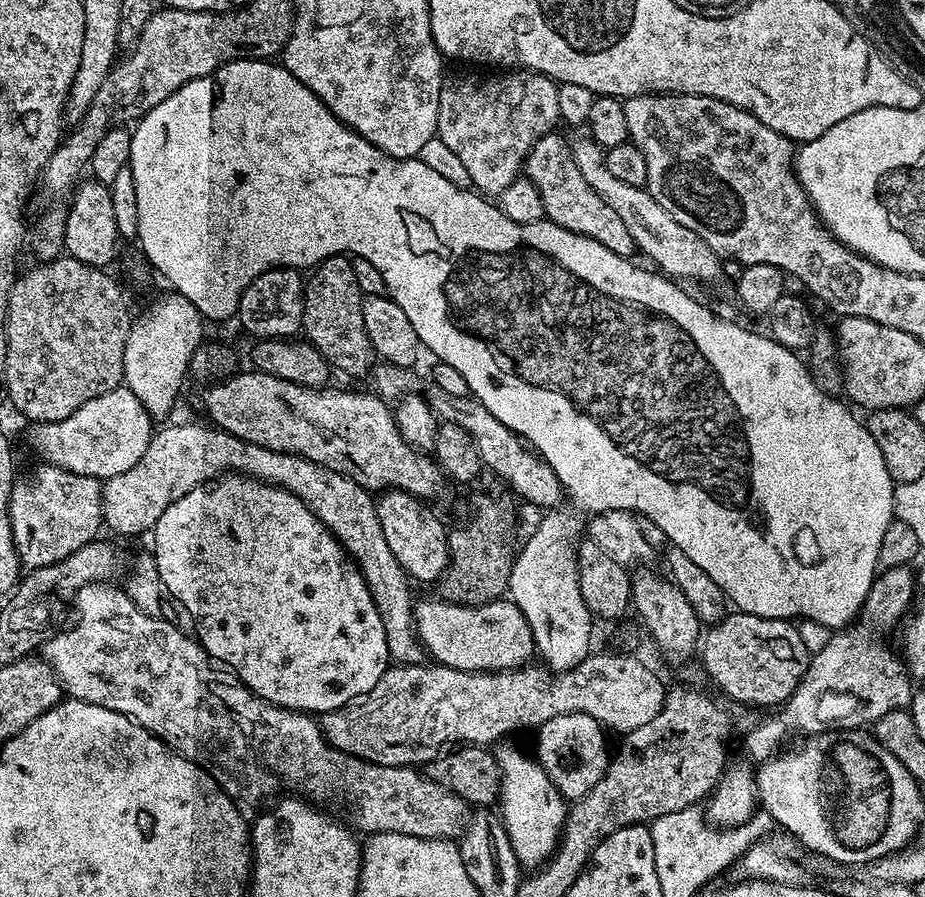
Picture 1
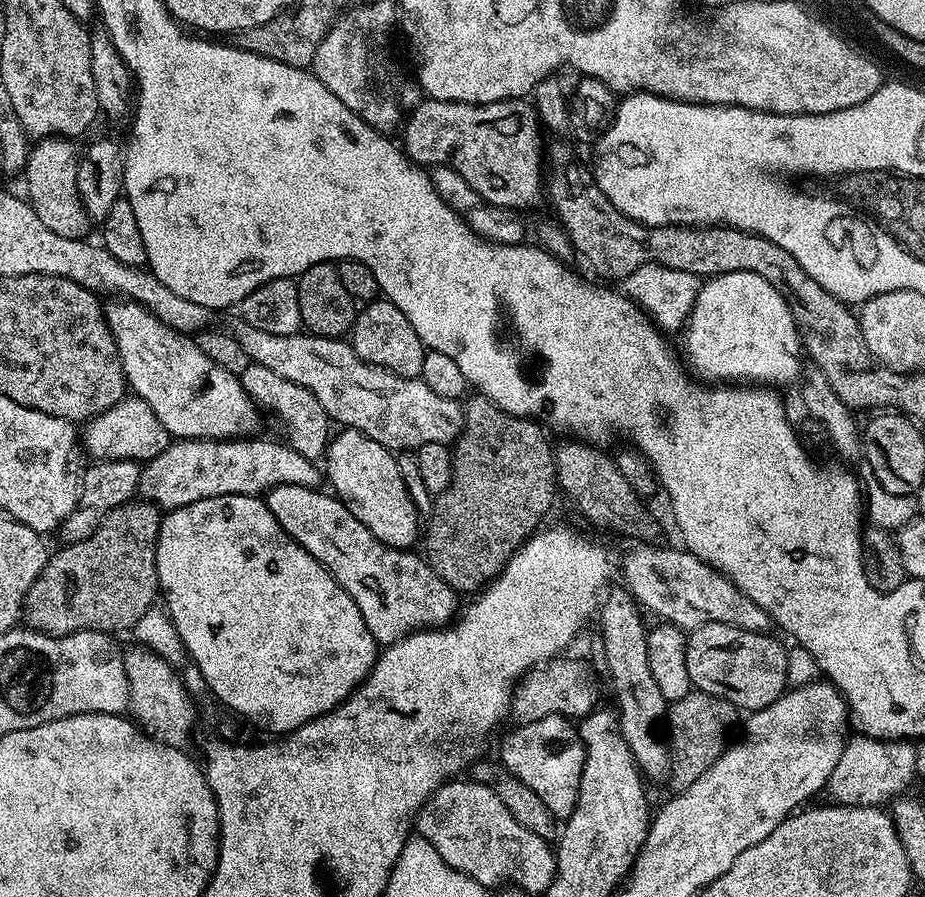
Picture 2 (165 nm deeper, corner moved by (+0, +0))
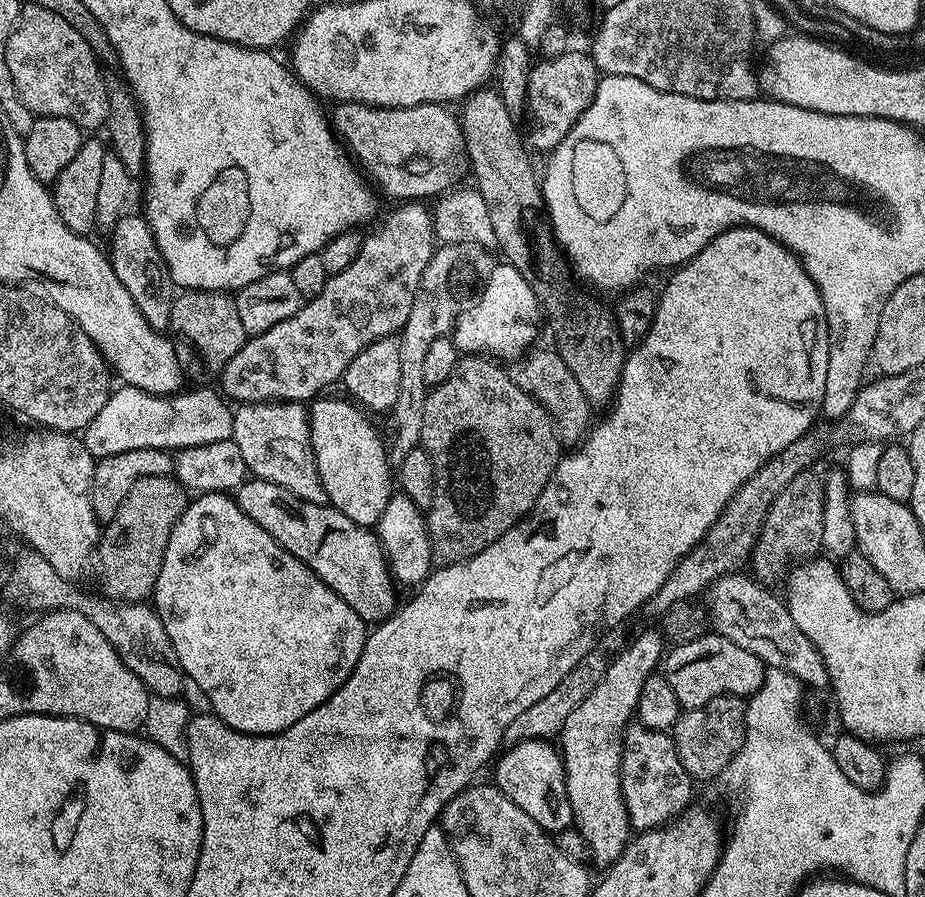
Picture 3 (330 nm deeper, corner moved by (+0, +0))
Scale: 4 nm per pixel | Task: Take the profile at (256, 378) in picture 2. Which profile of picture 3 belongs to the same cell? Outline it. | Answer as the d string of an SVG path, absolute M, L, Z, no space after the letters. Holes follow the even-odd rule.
M277 400L271 404L240 404L233 411L231 439L242 450L247 471L255 479L274 482L274 486L282 486L282 490L290 490L306 502L328 504L312 449L308 408L303 403Z

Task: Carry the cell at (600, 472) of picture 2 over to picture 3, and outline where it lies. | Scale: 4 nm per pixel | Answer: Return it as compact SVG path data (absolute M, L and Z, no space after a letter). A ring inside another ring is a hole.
M535 347L527 353L519 374L516 374L516 381L550 413L553 427L561 443L566 446L579 445L592 424L592 417L590 418L592 405L586 398L582 386L579 386L577 378L566 366L566 362L562 361L560 353L551 347L548 347L549 349L540 347Z

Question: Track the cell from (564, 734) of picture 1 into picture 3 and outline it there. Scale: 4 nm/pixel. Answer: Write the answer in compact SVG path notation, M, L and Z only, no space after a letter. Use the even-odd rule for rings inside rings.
M519 740L499 753L494 783L518 810L523 810L540 829L555 834L573 827L570 798L566 794L564 761L555 743L548 740Z

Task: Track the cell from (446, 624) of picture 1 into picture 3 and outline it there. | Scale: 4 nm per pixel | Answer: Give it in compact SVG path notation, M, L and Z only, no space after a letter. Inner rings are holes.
M244 480L235 490L234 499L242 514L250 514L266 534L273 536L315 576L322 578L322 582L326 582L326 586L330 586L330 590L334 590L334 594L338 594L338 598L342 598L342 602L369 625L387 620L396 611L398 588L384 557L384 547L372 528L350 522L346 514L328 504L306 502L290 494L290 490L282 490L282 486L274 486L274 482L265 480Z

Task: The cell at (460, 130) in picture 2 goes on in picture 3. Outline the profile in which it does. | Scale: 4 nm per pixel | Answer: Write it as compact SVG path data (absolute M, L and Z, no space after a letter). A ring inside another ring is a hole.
M340 102L335 105L336 109L330 112L330 127L337 137L342 141L345 149L350 150L355 163L366 173L367 179L381 193L385 192L392 202L424 202L431 198L439 197L441 194L449 191L457 183L456 175L460 172L460 160L465 159L464 151L464 132L460 128L460 122L455 111L447 112L449 109L442 104L419 104L418 106L406 106L405 108L375 108L369 104L358 104L355 102Z

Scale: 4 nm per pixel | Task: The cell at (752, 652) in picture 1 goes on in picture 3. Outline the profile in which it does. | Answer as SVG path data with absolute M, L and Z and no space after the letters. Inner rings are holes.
M703 634L696 640L686 641L667 649L662 660L662 675L670 682L674 698L678 698L681 709L701 708L719 696L753 696L762 686L765 664L750 650L742 650L719 634Z

